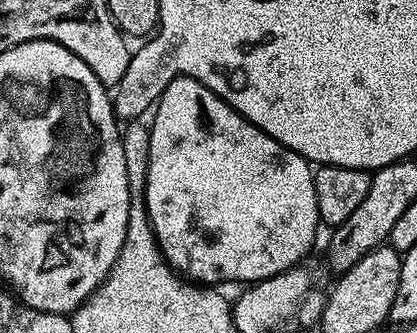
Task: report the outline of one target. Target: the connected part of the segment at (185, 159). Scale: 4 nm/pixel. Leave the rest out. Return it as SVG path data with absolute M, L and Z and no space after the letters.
M176 76L172 82L160 94L160 103L155 103L152 122L148 126L150 132L150 156L148 157L148 171L146 172L146 184L144 185L144 203L148 209L148 219L152 225L152 231L160 250L164 253L164 259L177 274L196 284L220 284L216 282L244 282L243 284L255 284L278 276L286 272L291 266L299 266L304 258L312 250L316 242L316 233L322 230L320 213L318 212L318 196L314 188L313 163L308 162L298 152L286 148L278 140L274 140L266 132L262 132L253 124L241 116L237 110L224 102L210 88L206 88L198 80L187 76Z

